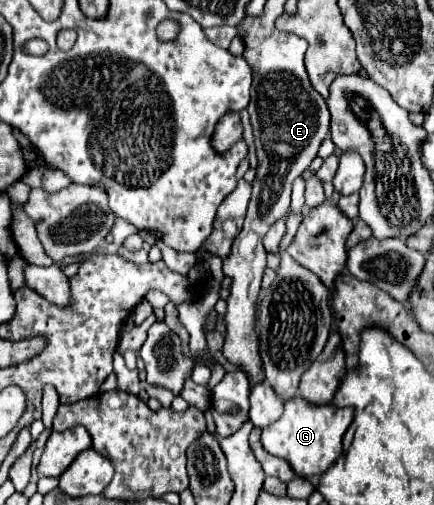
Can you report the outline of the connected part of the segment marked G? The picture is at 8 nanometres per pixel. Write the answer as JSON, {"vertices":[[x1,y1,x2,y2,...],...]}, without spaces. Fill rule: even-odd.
{"vertices":[[302,397,290,399,284,405,284,415,262,431,262,447,284,461,296,471,296,475,310,479,322,475,342,455,342,435,350,425,350,409,338,409,334,405,314,407]]}

